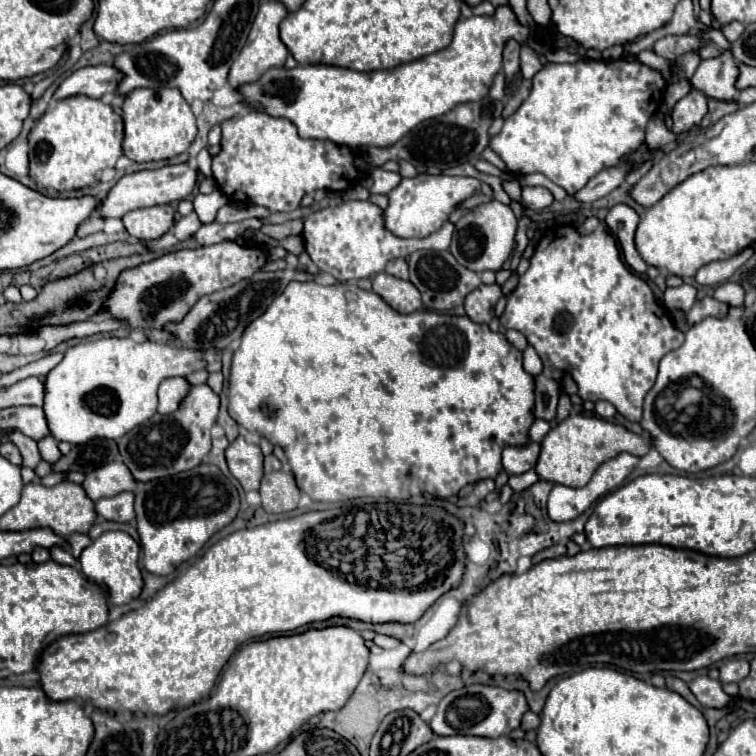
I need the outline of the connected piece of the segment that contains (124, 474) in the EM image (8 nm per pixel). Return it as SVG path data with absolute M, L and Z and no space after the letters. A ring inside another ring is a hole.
M112 462L106 466L100 466L98 470L92 470L84 476L82 488L90 500L100 500L104 496L116 496L124 490L134 490L138 482L130 478L130 470L122 466L122 462Z

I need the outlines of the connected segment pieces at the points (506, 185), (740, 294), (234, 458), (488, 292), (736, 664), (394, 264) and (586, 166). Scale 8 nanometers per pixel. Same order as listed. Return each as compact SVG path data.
M516 178L504 180L504 182L502 182L502 188L508 192L508 196L510 196L514 202L518 202L518 204L524 208L524 204L522 204L522 198L520 198L520 190L522 190L522 186L520 186L520 182L518 182Z
M724 282L714 290L714 298L718 300L726 300L732 306L742 306L744 300L744 286L740 282Z
M240 434L230 446L226 448L226 462L232 476L242 484L244 492L258 490L258 482L262 480L262 452L258 444L246 442Z
M482 284L478 286L478 290L470 292L464 300L464 310L466 316L472 322L478 324L488 324L494 318L494 306L498 302L498 298L502 296L502 290L498 284Z
M732 658L720 666L720 682L740 682L750 672L750 664L744 658Z
M402 258L390 260L390 262L386 264L386 274L396 276L396 278L400 278L400 280L408 280L408 266L406 266L406 260L402 260Z
M588 60L576 64L548 64L534 76L534 86L530 96L522 102L522 106L506 118L502 130L490 138L490 148L504 160L508 172L514 176L526 176L532 172L540 172L548 176L552 182L562 186L570 196L582 190L592 176L618 164L638 142L644 140L644 130L648 118L658 110L660 98L656 92L666 88L660 72L640 64L638 60L626 62L604 62L604 60Z

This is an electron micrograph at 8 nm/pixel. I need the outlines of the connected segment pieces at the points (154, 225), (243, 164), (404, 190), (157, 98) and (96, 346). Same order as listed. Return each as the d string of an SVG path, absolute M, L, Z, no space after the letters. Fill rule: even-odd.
M152 206L152 208L138 208L128 212L122 222L130 236L140 240L156 240L166 234L174 226L174 214L170 214L170 206Z
M248 112L246 116L238 118L238 122L222 124L222 150L214 156L212 172L218 190L224 192L228 198L232 196L238 202L258 204L268 208L270 212L292 212L298 208L304 194L320 188L342 192L362 178L362 172L354 166L354 154L350 148L334 146L332 142L322 140L304 140L294 130L294 124L286 122L286 118L266 118L266 114L258 112Z
M416 174L414 178L402 178L400 184L386 194L388 206L384 208L384 226L398 238L426 238L448 222L450 214L470 196L480 190L482 182L470 176L446 176L446 174Z
M138 88L124 98L122 106L124 118L124 156L134 162L152 162L152 160L168 160L180 156L188 150L192 140L198 134L196 118L192 114L190 104L182 98L180 90L162 88Z
M98 338L70 346L64 352L64 358L54 366L44 380L44 414L52 438L68 444L86 444L94 438L118 440L128 434L134 426L142 424L146 418L156 414L158 398L156 390L164 378L188 376L190 372L202 370L206 366L204 354L200 350L178 350L178 346L162 342L134 342L132 338Z

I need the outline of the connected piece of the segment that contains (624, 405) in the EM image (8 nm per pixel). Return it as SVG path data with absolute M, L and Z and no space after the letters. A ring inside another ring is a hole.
M560 226L554 230L552 242L548 244L544 230L532 254L530 268L520 276L516 290L508 296L500 324L504 328L522 332L528 344L538 352L544 370L542 374L534 376L536 404L532 414L534 418L542 418L550 424L554 424L556 420L556 404L562 392L562 370L566 370L574 378L582 400L608 400L624 418L638 422L642 418L642 398L646 396L650 386L654 386L660 358L670 350L676 350L684 342L684 334L674 328L668 312L660 304L656 304L650 286L624 266L614 238L604 228L582 236L572 226ZM544 394L550 396L548 406L544 406L542 402Z

